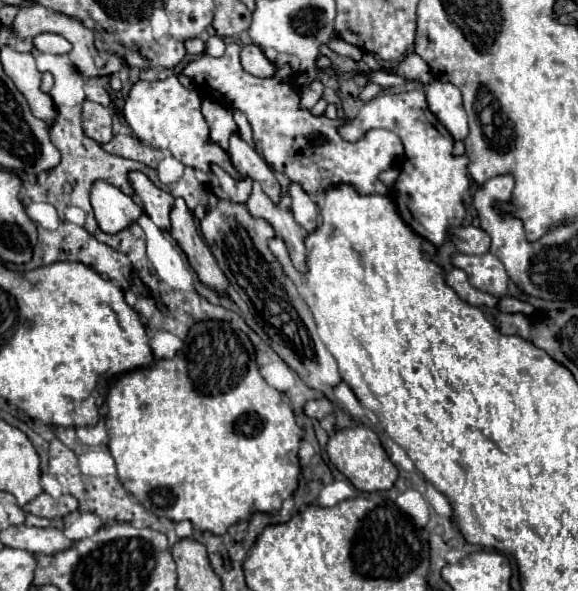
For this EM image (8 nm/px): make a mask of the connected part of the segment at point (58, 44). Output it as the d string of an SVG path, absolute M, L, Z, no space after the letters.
M40 33L34 37L34 47L42 53L54 53L54 55L62 55L62 53L70 53L72 45L56 33Z

